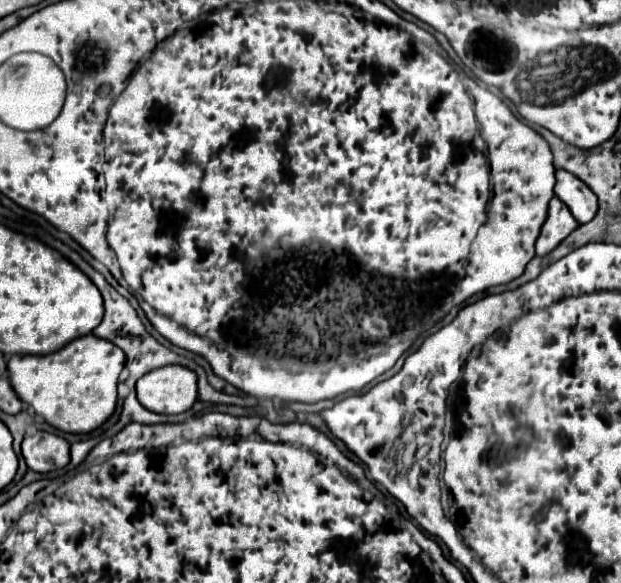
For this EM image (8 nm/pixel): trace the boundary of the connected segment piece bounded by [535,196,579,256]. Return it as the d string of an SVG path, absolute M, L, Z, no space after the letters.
M555 196L549 202L549 212L547 212L547 220L541 228L541 234L537 238L537 256L545 256L549 254L563 238L569 236L569 232L573 232L577 228L577 220L571 216L569 208L565 204L561 204L561 200L557 200Z

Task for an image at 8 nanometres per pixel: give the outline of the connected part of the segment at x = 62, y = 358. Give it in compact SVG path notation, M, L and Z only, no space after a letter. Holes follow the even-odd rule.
M93 334L73 340L53 354L11 356L7 362L9 380L17 396L31 404L51 426L73 434L91 432L113 414L117 402L117 378L123 366L123 350ZM85 410L89 412L87 416Z

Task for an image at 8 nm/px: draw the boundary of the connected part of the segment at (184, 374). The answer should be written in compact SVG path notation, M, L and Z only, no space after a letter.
M169 364L137 380L137 400L159 414L181 414L197 400L197 374L185 366Z

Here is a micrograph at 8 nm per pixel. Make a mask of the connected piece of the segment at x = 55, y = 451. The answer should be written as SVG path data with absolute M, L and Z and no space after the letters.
M37 432L23 440L23 458L35 472L63 468L69 462L69 444L51 432Z

